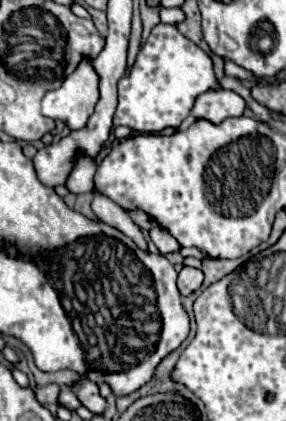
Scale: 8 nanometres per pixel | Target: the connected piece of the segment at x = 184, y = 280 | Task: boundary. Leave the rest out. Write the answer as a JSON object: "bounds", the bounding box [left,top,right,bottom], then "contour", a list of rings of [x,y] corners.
{"bounds":[178,267,204,297],"contour":[[[184,267],[178,275],[178,291],[182,297],[190,295],[192,291],[200,289],[202,285],[202,279],[204,279],[204,273],[200,269],[194,269],[194,267]]]}

